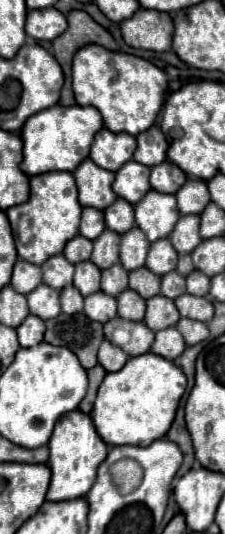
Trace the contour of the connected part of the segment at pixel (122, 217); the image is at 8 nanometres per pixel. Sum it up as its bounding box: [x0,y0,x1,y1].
[106,197,134,233]

